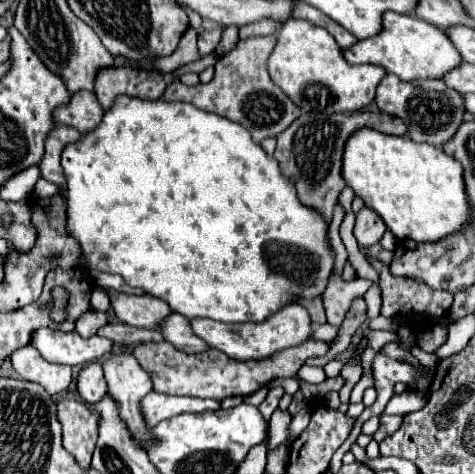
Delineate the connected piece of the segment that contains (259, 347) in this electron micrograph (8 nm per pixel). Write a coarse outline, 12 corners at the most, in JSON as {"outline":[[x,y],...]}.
{"outline":[[291,302],[257,324],[193,318],[211,348],[267,358],[305,342],[311,318]]}

